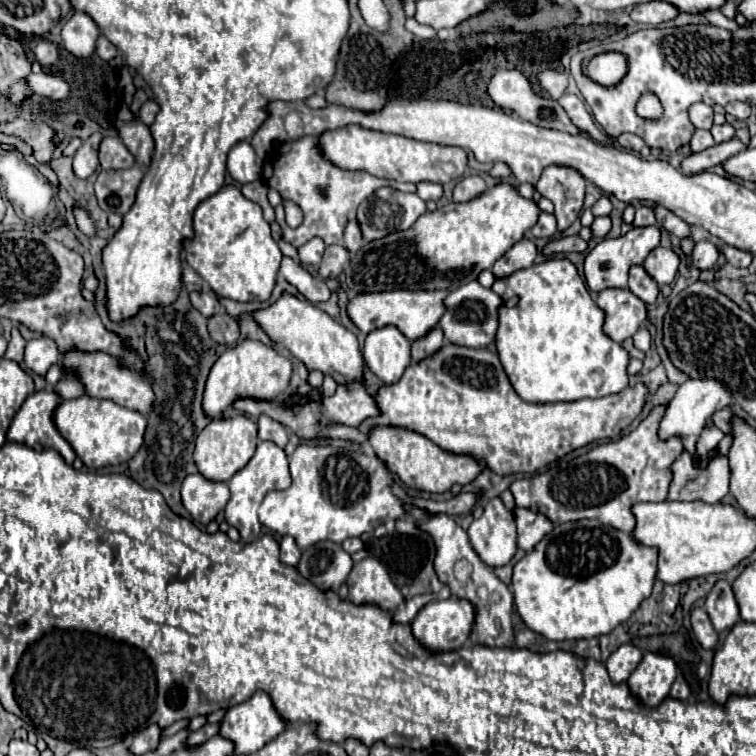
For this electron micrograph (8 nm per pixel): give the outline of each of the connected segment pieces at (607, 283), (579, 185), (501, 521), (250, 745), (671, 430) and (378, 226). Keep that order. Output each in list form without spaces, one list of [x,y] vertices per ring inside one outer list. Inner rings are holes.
[[[656,225],[652,227],[642,227],[642,229],[630,229],[626,235],[620,235],[616,239],[602,239],[596,247],[592,247],[586,253],[584,259],[584,279],[590,291],[600,293],[606,287],[628,287],[628,271],[634,265],[642,265],[646,255],[658,247],[660,243],[660,229]]]
[[[546,167],[536,183],[536,191],[554,203],[554,217],[557,230],[562,233],[568,229],[580,215],[584,203],[584,177],[578,177],[574,169],[562,167]]]
[[[500,497],[490,499],[484,507],[484,515],[474,519],[468,527],[468,537],[488,567],[508,565],[518,549],[514,513],[504,507]]]
[[[258,691],[248,701],[244,701],[240,705],[228,709],[226,717],[222,719],[220,735],[226,737],[226,739],[230,739],[230,741],[234,741],[236,753],[250,755],[250,753],[256,753],[258,749],[262,749],[274,737],[278,737],[286,727],[288,727],[288,723],[278,715],[278,711],[276,711],[270,695],[266,691]]]
[[[688,379],[684,385],[680,385],[680,389],[676,391],[674,399],[670,401],[670,405],[662,417],[660,437],[666,439],[672,435],[682,435],[684,448],[688,451],[688,449],[696,447],[696,441],[702,433],[702,427],[712,417],[712,413],[730,405],[730,403],[732,403],[732,393],[724,385],[724,381],[720,381],[720,379]]]
[[[382,187],[358,207],[358,223],[362,225],[364,239],[374,241],[374,239],[380,239],[392,231],[410,229],[422,213],[426,213],[426,203],[416,193],[402,193],[392,187]]]

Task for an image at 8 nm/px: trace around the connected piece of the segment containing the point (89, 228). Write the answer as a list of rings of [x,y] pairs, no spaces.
[[[76,205],[72,211],[74,211],[74,217],[76,217],[78,229],[80,229],[84,235],[94,237],[94,235],[96,235],[96,227],[94,227],[94,219],[90,217],[90,213],[88,213],[84,207],[78,207],[78,205]]]

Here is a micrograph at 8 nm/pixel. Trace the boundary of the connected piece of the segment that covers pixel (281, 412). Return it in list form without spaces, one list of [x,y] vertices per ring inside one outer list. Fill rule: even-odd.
[[[448,343],[434,357],[416,365],[412,363],[398,383],[382,387],[380,395],[376,397],[382,415],[366,419],[358,429],[324,421],[320,415],[320,401],[314,399],[310,399],[304,407],[288,407],[288,397],[274,403],[240,399],[232,407],[252,417],[266,413],[272,419],[282,421],[282,425],[290,427],[298,437],[304,439],[340,437],[352,443],[362,443],[374,425],[404,427],[426,435],[448,453],[474,457],[478,463],[498,475],[514,475],[534,473],[536,469],[546,467],[574,449],[594,441],[618,437],[620,431],[628,427],[642,411],[646,393],[648,391],[644,385],[634,385],[622,393],[600,399],[532,405],[520,399],[512,389],[494,351]]]

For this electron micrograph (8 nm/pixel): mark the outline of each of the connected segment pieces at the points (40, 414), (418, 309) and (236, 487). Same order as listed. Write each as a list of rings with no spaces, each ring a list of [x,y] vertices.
[[[52,389],[32,393],[22,403],[22,409],[18,409],[18,413],[14,415],[14,421],[8,427],[8,441],[26,445],[34,451],[54,449],[64,457],[68,465],[72,465],[76,453],[70,443],[58,433],[52,421],[52,413],[58,403],[60,397]]]
[[[400,289],[400,291],[372,293],[372,295],[356,295],[348,303],[348,315],[362,333],[370,333],[380,327],[394,325],[410,341],[416,341],[438,325],[440,317],[446,311],[446,305],[444,305],[446,295],[448,295],[448,289],[434,289],[434,291],[404,291],[404,289]]]
[[[260,441],[258,447],[256,447],[256,453],[248,461],[248,465],[244,469],[240,469],[228,481],[232,497],[230,497],[230,501],[226,505],[224,517],[226,517],[228,525],[238,529],[238,533],[240,533],[244,543],[252,543],[258,537],[258,533],[260,533],[260,521],[258,521],[258,513],[256,511],[258,511],[258,505],[264,499],[264,495],[268,491],[274,491],[274,489],[286,489],[290,483],[292,483],[292,479],[290,479],[288,459],[286,459],[284,449],[280,449],[272,441]]]

